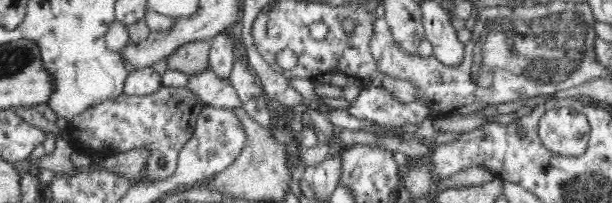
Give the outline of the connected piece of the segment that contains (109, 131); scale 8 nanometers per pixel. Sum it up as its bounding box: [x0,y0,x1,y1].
[66,86,206,182]

